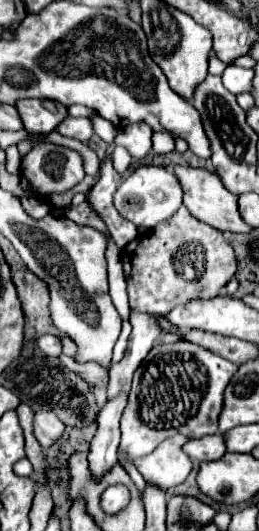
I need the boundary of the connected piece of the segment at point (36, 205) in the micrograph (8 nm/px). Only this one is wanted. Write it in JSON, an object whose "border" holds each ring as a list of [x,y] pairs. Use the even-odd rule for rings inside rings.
{"border":[[[22,197],[22,207],[28,215],[32,215],[32,219],[42,219],[50,213],[50,205],[36,197]]]}

